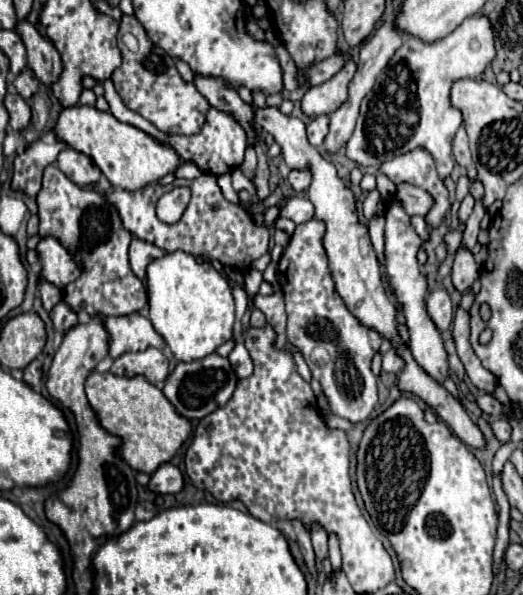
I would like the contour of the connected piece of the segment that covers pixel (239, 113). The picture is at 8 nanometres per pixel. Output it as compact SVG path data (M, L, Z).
M194 75L194 85L210 101L212 107L216 107L224 113L230 113L246 129L250 145L256 145L256 135L250 129L250 121L254 119L254 109L252 109L252 105L248 105L240 99L240 95L234 87L228 87L224 83L224 79L212 79L206 75Z

